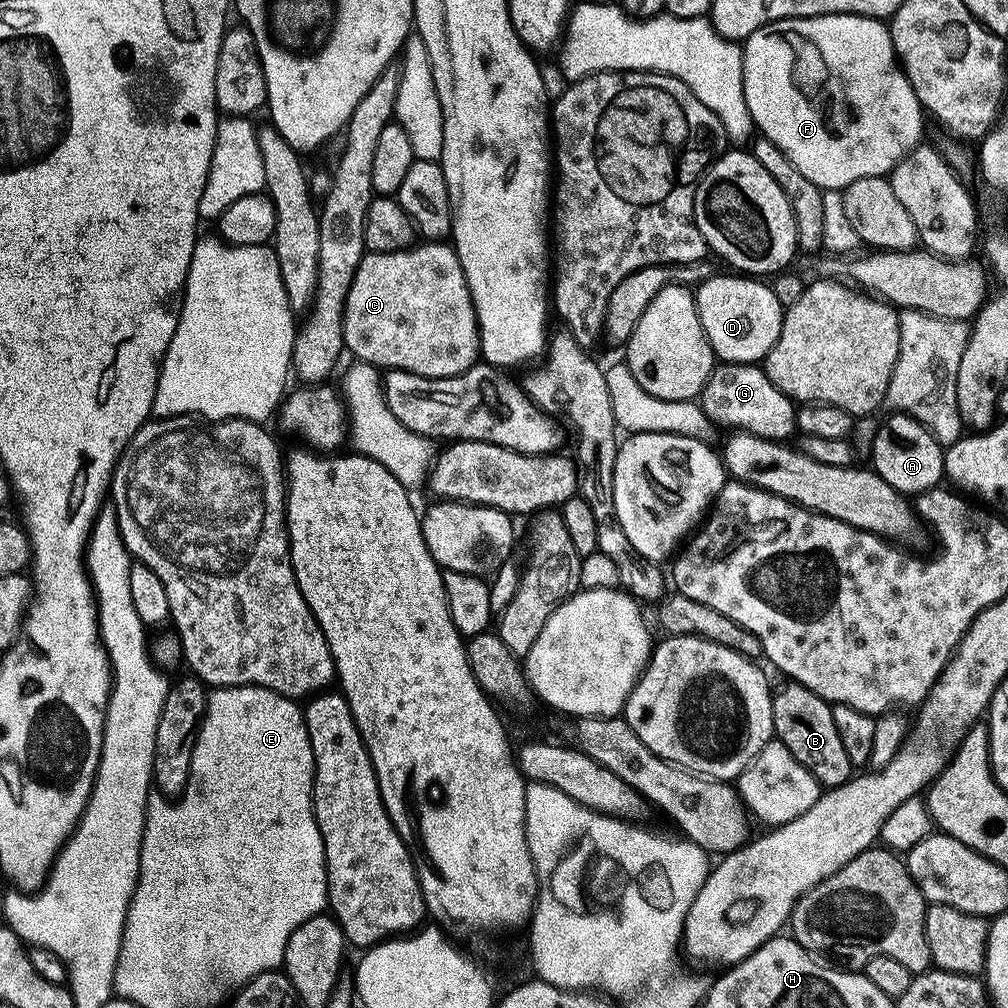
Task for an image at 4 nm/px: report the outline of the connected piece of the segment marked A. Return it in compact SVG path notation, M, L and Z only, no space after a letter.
M895 413L890 418L882 426L879 425L872 443L874 470L888 485L910 498L939 487L945 479L945 451L935 433L904 413Z

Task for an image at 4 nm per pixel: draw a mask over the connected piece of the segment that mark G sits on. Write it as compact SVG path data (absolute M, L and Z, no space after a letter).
M724 364L715 369L711 379L707 383L704 393L700 397L700 405L709 419L720 425L726 426L728 430L739 430L748 432L752 436L762 437L764 440L786 442L797 435L797 405L795 401L782 394L780 390L769 380L765 369L757 365Z

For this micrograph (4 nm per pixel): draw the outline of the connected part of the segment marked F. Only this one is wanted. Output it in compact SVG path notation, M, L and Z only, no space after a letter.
M816 16L812 20L779 20L768 24L765 28L759 28L757 32L747 37L748 44L743 45L744 51L744 80L745 98L749 112L753 116L753 122L763 139L774 142L794 166L814 186L818 186L824 192L844 192L856 182L863 179L878 179L891 177L892 171L904 161L915 148L921 147L924 136L924 119L926 113L920 106L920 99L914 94L914 90L908 81L908 75L900 67L896 59L892 33L887 23L879 20L871 20L869 16Z

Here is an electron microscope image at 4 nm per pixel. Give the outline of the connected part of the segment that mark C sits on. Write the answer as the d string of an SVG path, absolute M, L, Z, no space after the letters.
M424 242L398 254L365 255L347 296L344 343L345 349L361 363L379 370L408 371L428 379L454 378L481 363L479 319L455 247L448 242Z

